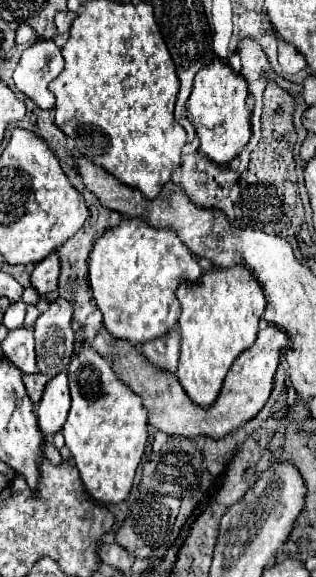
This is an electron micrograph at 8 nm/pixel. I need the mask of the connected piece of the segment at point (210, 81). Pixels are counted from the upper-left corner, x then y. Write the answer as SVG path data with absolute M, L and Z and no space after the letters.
M216 58L206 68L202 68L194 78L194 88L186 104L188 118L196 128L200 138L200 150L216 164L226 166L240 150L248 144L252 136L252 114L246 104L248 84L242 74L234 72L228 62Z

